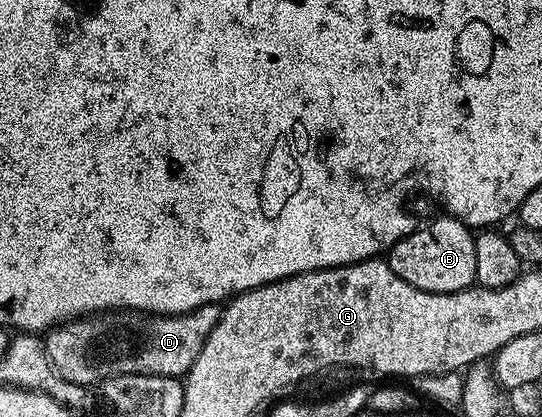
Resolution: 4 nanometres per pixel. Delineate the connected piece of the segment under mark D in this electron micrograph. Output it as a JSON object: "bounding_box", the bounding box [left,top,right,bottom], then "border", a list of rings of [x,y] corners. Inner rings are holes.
{"bounding_box":[44,304,221,386],"border":[[[221,304],[199,306],[180,316],[158,316],[143,312],[114,310],[66,320],[44,333],[45,350],[58,376],[86,386],[127,374],[184,377],[191,370],[203,342],[221,320]]]}

